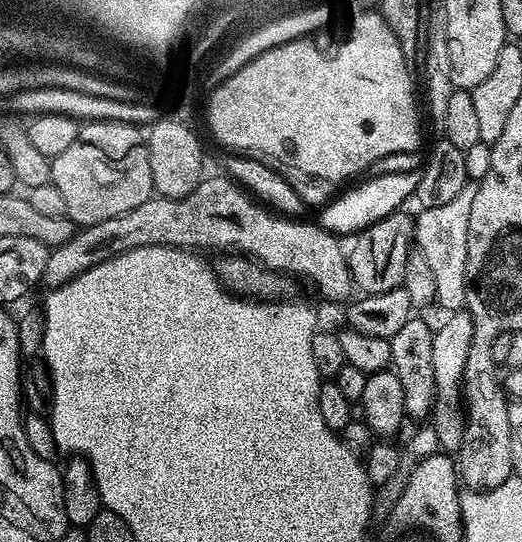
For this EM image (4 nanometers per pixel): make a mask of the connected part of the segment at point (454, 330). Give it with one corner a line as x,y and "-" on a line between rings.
466,309
452,310
448,314
447,320
440,327
434,328
433,337
433,377
437,377
437,389
435,390
435,406
432,408
429,421
437,433
440,448
445,452
458,452
463,446
465,437
465,425
467,416
465,414
465,404
461,398
463,393
463,374
465,373
465,360
469,358
469,345
473,345
473,317

